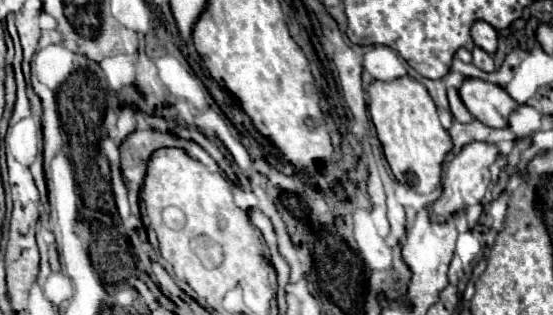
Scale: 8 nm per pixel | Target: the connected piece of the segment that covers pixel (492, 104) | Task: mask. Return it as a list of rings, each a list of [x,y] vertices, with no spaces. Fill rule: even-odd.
[[[467,78],[459,88],[459,96],[473,118],[491,128],[505,128],[507,114],[517,108],[517,102],[501,86],[479,78]]]

